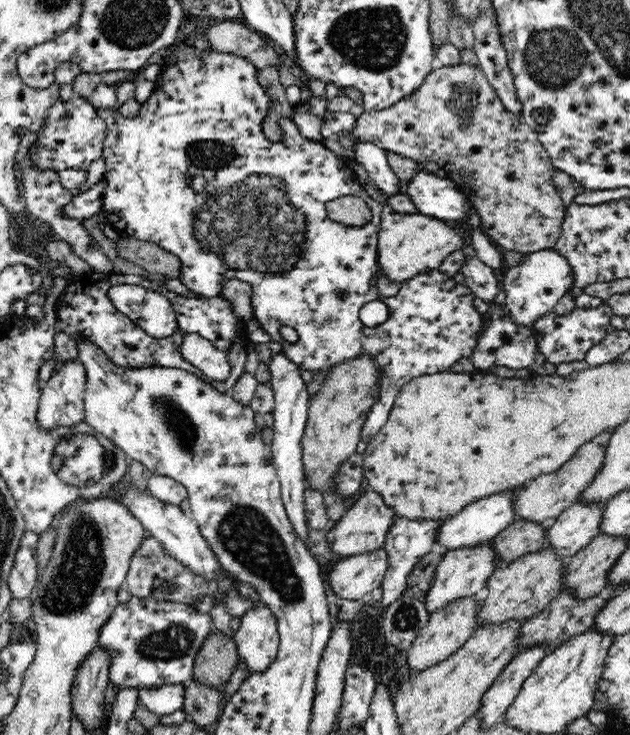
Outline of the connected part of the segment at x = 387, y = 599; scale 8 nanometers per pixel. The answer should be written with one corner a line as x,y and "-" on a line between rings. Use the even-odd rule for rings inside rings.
396,517
392,522
392,528
388,530
388,536
384,543
384,551
388,553
388,570
386,570
382,581
383,596
382,607
388,608
394,601
397,601
403,594
408,592
408,575
414,566
420,562
420,558
437,551
437,538
440,532
442,521
438,520
411,520
403,517

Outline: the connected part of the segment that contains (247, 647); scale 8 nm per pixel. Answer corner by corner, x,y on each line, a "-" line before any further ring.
260,604
254,605
252,609
246,611
240,620
242,623
234,636
238,656
243,658
250,675
265,671
265,668
276,658
279,649
277,619
268,606

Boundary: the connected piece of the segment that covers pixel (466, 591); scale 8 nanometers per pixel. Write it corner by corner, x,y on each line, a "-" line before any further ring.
491,541
474,545
473,548
453,549
441,553
442,558
434,573
431,587
425,594
425,607
431,615
437,609
444,608
450,600
460,600
461,597
474,596
478,590
484,588
490,575
497,569
499,554

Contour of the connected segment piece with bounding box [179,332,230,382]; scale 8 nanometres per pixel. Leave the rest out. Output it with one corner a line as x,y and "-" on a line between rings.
196,332
184,334
179,353
207,377
224,382
230,376
230,361
226,353

